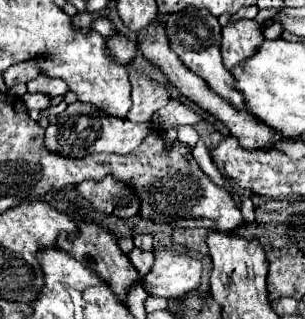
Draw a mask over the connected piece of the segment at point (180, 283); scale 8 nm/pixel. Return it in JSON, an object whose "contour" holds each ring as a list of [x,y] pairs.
{"contour":[[[154,249],[154,265],[144,277],[150,295],[158,297],[184,297],[200,285],[202,263],[186,253],[174,249]]]}

